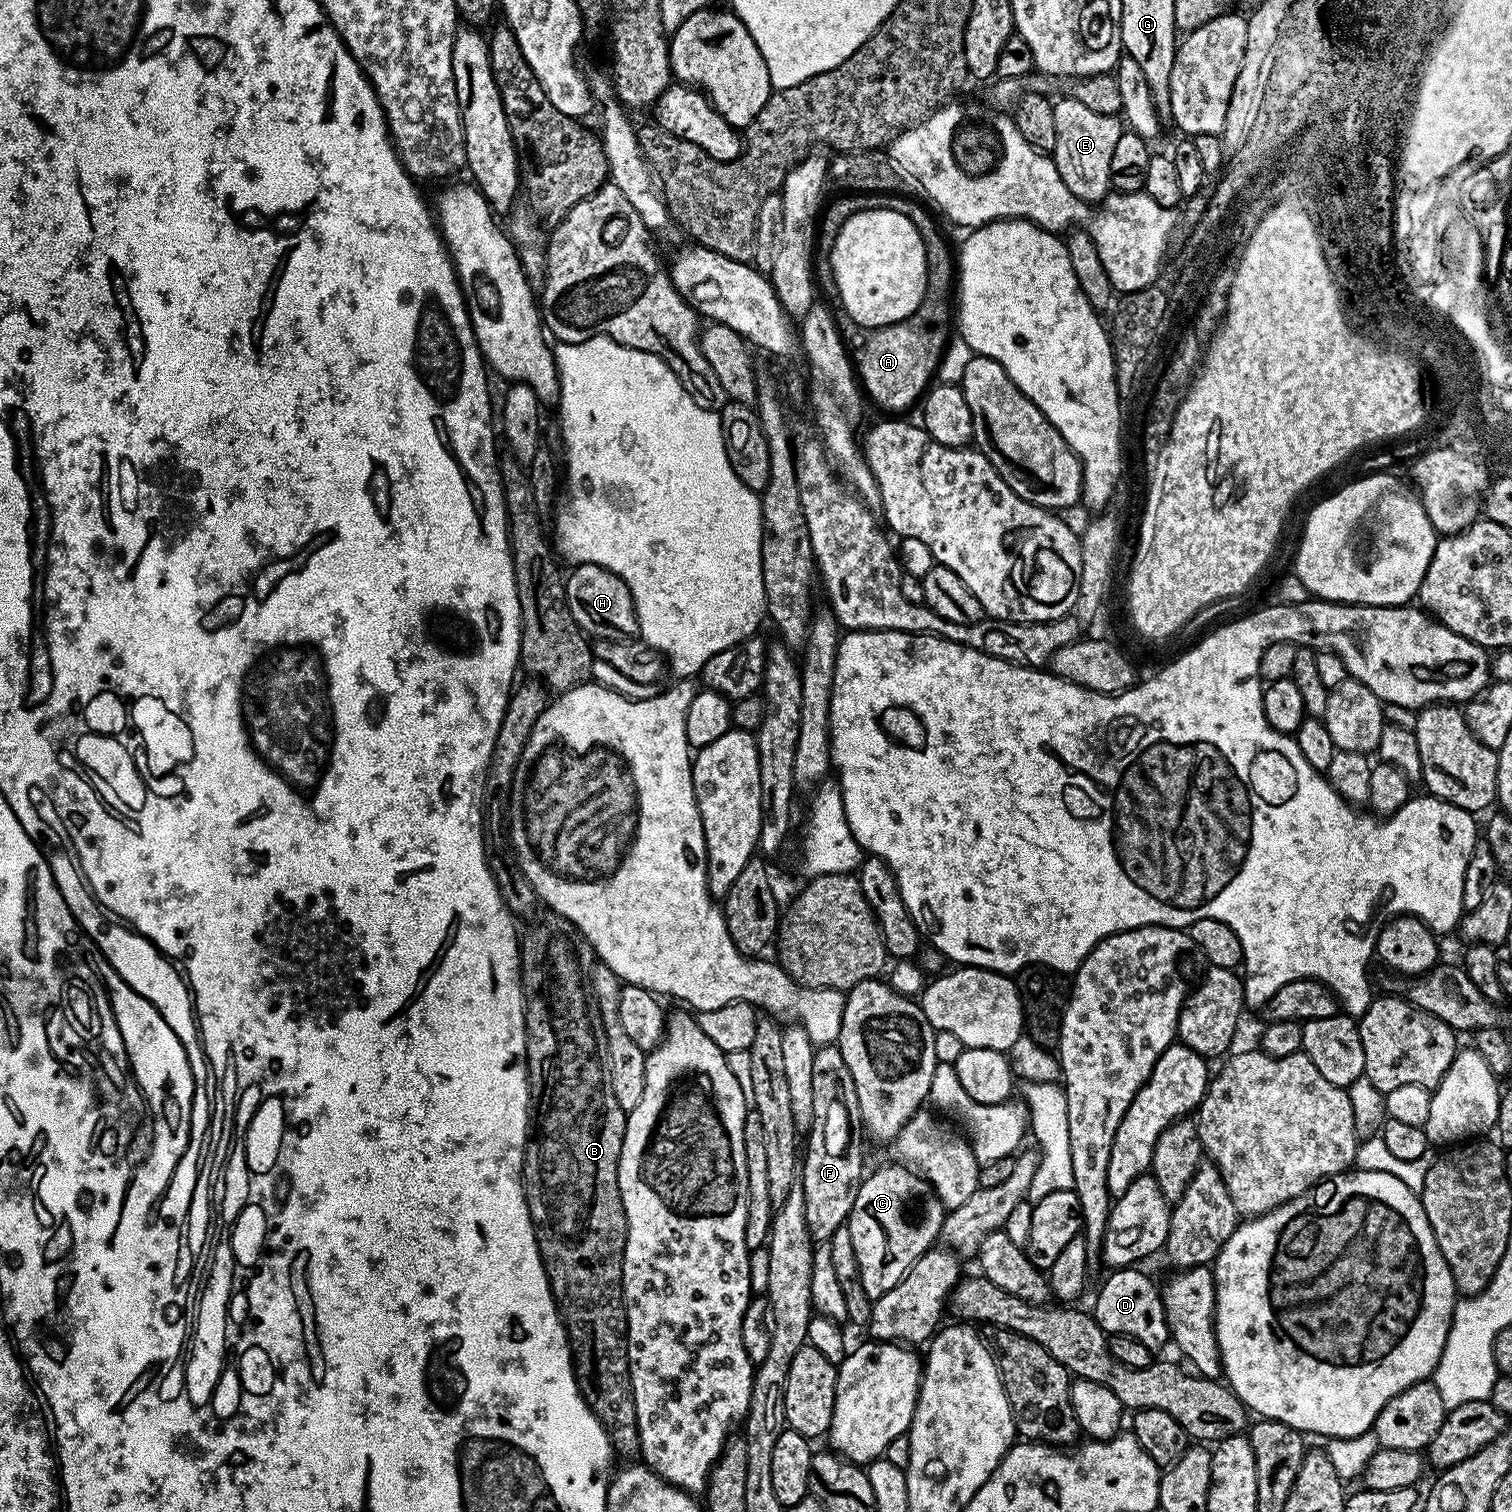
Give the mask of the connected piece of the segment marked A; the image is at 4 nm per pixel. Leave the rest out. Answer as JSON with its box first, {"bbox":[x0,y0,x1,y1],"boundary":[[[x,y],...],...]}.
{"bbox":[850,316,944,414],"boundary":[[[916,316],[913,320],[899,320],[897,324],[887,324],[885,328],[867,329],[863,335],[850,348],[850,356],[863,391],[864,388],[868,391],[869,398],[878,407],[889,408],[892,411],[889,413],[892,414],[903,413],[900,411],[910,407],[916,399],[917,403],[933,383],[934,373],[944,357],[944,348],[936,348],[936,352],[932,352],[932,348],[924,344],[924,320]]]}

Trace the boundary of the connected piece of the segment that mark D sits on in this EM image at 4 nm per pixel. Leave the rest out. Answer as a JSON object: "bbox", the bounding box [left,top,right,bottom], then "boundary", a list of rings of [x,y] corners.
{"bbox":[1094,1266,1169,1354],"boundary":[[[1136,1266],[1118,1268],[1109,1271],[1100,1293],[1096,1296],[1094,1315],[1102,1330],[1113,1336],[1129,1336],[1138,1338],[1142,1346],[1146,1346],[1153,1354],[1169,1343],[1168,1323],[1164,1313],[1164,1298],[1161,1289],[1141,1269]]]}

